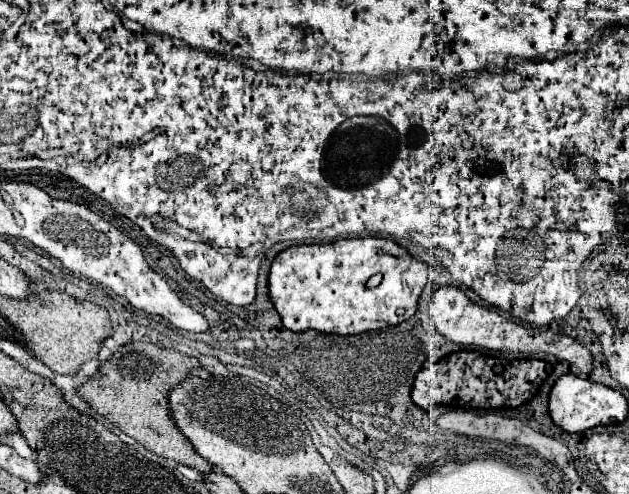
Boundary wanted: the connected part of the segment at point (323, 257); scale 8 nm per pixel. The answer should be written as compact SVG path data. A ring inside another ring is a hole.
M357 237L357 239L341 239L335 243L321 245L299 245L281 251L269 271L269 299L279 313L285 329L303 333L303 331L319 331L329 335L359 335L365 331L375 331L375 323L379 327L399 325L401 321L413 317L417 311L417 301L427 285L429 267L421 259L411 257L403 247L395 241L379 239L379 237ZM375 275L383 275L383 283L377 289L365 289L365 281ZM399 309L405 313L399 315Z

